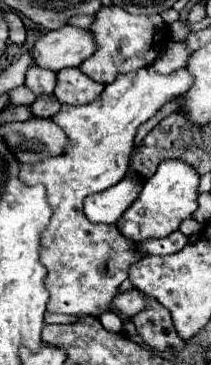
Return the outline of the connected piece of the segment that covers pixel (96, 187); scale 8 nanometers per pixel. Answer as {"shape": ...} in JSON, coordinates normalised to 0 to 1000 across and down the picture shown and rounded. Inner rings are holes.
{"shape":[[[682,184],[559,205],[493,238],[464,271],[370,293],[294,288],[246,321],[322,375],[322,397],[294,425],[199,436],[180,447],[104,447],[85,479],[95,496],[114,507],[199,501],[246,567],[237,611],[190,644],[190,715],[227,737],[227,858],[464,868],[521,847],[521,825],[607,759],[616,726],[682,704],[682,693],[654,688],[654,666],[597,655],[550,616],[427,611],[389,578],[389,551],[398,540],[474,529],[588,490],[645,353],[730,321],[777,282],[891,249],[900,227],[910,205],[882,189],[844,189],[815,205],[749,205],[720,184]]]}

